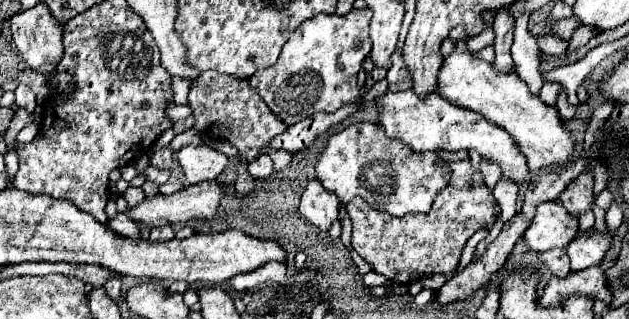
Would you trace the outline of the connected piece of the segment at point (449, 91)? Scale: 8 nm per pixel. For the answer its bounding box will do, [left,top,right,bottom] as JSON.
[438,40,576,172]

